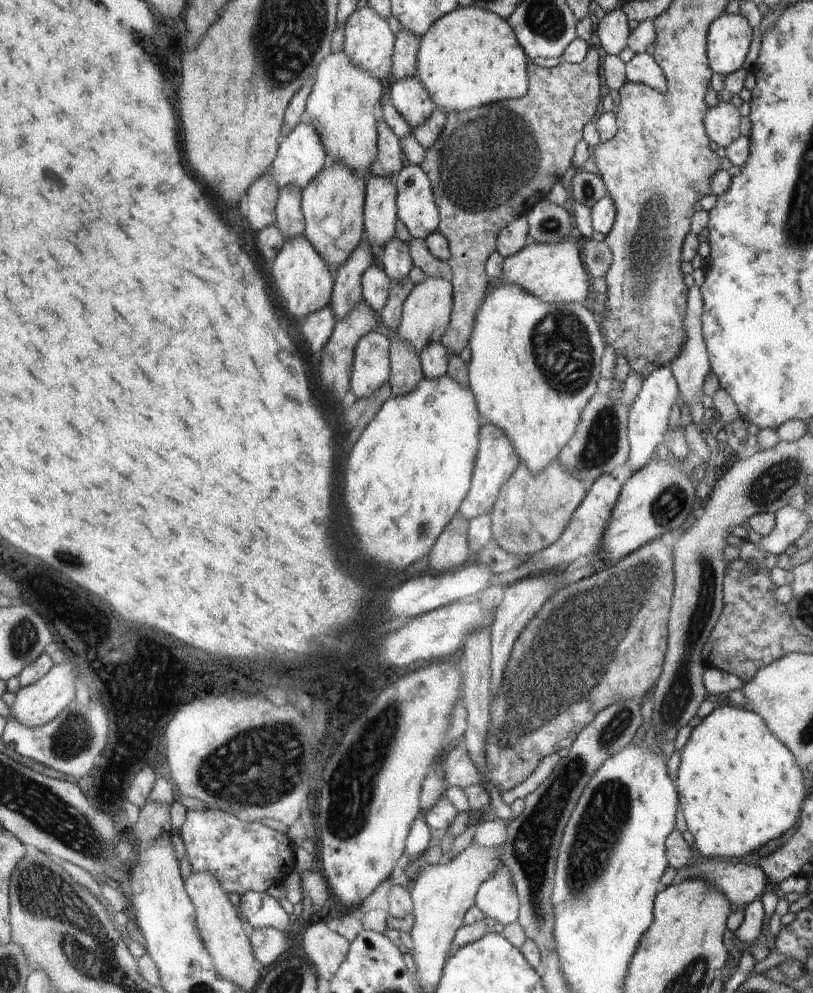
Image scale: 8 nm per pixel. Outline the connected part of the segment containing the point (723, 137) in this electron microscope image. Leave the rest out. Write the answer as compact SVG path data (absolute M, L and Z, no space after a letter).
M722 100L706 111L705 129L714 147L726 148L741 135L740 117L740 112L731 102L725 103Z

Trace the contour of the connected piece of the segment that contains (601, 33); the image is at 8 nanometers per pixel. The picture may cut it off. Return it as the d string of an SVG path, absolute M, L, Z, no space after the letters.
M621 9L607 12L597 23L597 34L608 55L619 55L627 45L630 36L626 13Z

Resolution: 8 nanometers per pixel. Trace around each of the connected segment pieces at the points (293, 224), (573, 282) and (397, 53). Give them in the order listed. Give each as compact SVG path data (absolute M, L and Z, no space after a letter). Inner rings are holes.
M284 187L279 190L275 206L275 224L285 242L299 237L305 231L305 218L301 211L301 192L298 187Z
M577 234L566 241L554 244L530 242L514 256L506 257L499 276L502 283L512 283L545 303L585 303L590 288L588 271L576 248Z
M404 29L395 36L394 54L391 56L391 72L396 81L417 74L417 54L420 37Z

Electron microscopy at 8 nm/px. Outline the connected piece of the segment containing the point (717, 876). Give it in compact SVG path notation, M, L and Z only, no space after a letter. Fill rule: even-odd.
M710 860L700 866L686 866L678 870L677 880L700 878L713 884L735 907L745 907L757 901L770 888L764 869L758 863L715 863Z

